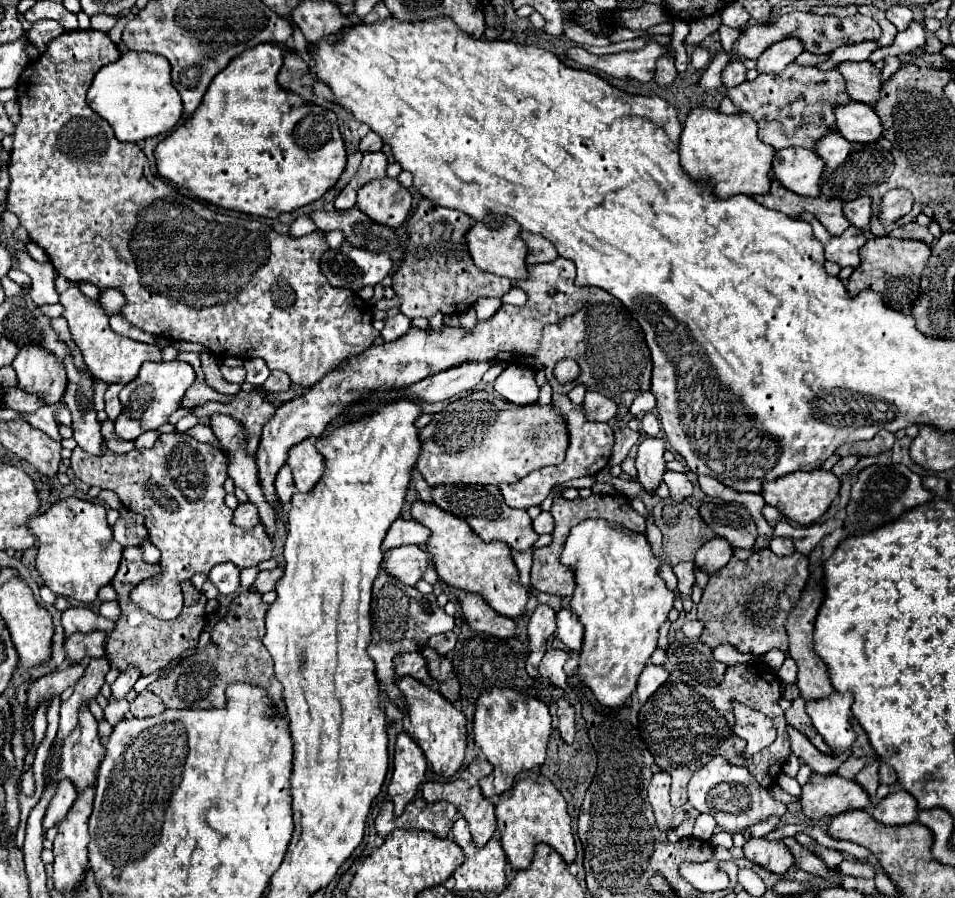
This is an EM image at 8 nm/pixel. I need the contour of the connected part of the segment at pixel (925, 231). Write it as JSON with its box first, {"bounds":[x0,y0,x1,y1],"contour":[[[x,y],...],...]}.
{"bounds":[889,222,933,244],"contour":[[[911,222],[911,224],[905,224],[901,228],[895,228],[889,236],[893,236],[893,238],[915,238],[915,240],[923,240],[927,244],[933,242],[933,234],[929,232],[929,228],[921,226],[917,222]]]}

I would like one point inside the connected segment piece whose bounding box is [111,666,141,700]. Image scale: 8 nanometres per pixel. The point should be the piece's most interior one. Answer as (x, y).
(119, 688)

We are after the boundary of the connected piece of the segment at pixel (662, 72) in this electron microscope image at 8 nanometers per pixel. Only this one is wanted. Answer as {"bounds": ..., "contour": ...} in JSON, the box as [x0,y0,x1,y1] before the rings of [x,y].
{"bounds":[655,56,677,86],"contour":[[[663,56],[663,58],[659,58],[655,82],[657,82],[659,86],[667,86],[667,84],[675,82],[675,78],[677,78],[677,70],[675,70],[673,56]]]}

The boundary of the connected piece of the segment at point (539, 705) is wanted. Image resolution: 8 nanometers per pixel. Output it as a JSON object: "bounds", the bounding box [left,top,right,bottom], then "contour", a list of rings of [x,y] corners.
{"bounds":[473,686,551,798],"contour":[[[491,686],[489,690],[485,690],[475,704],[475,718],[473,718],[475,744],[483,750],[485,758],[493,766],[493,772],[481,778],[483,796],[491,798],[509,790],[519,772],[541,766],[545,760],[549,736],[551,736],[551,714],[545,702],[533,696],[525,696],[511,688]]]}

